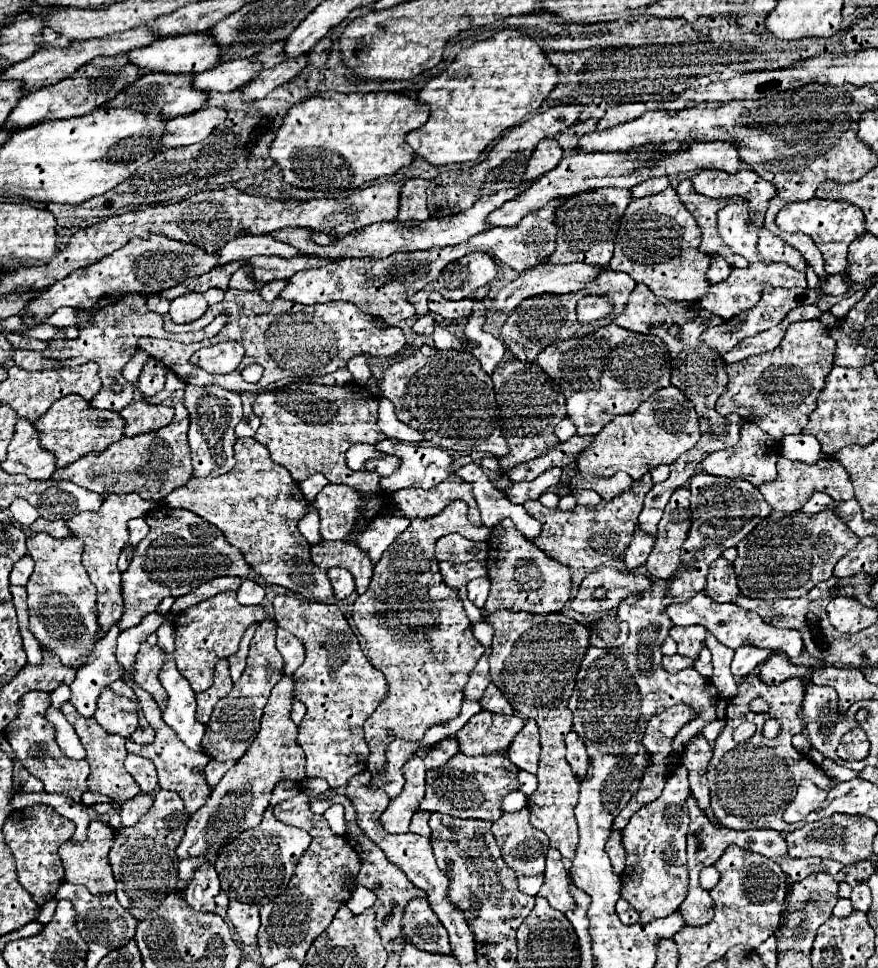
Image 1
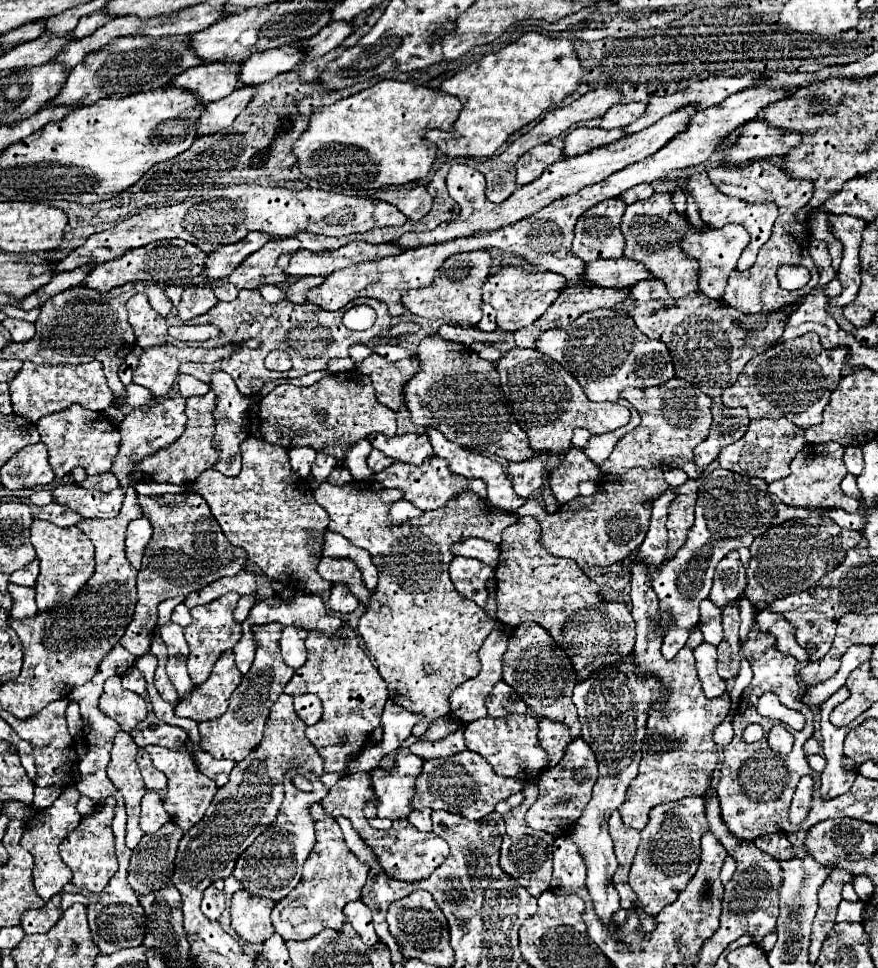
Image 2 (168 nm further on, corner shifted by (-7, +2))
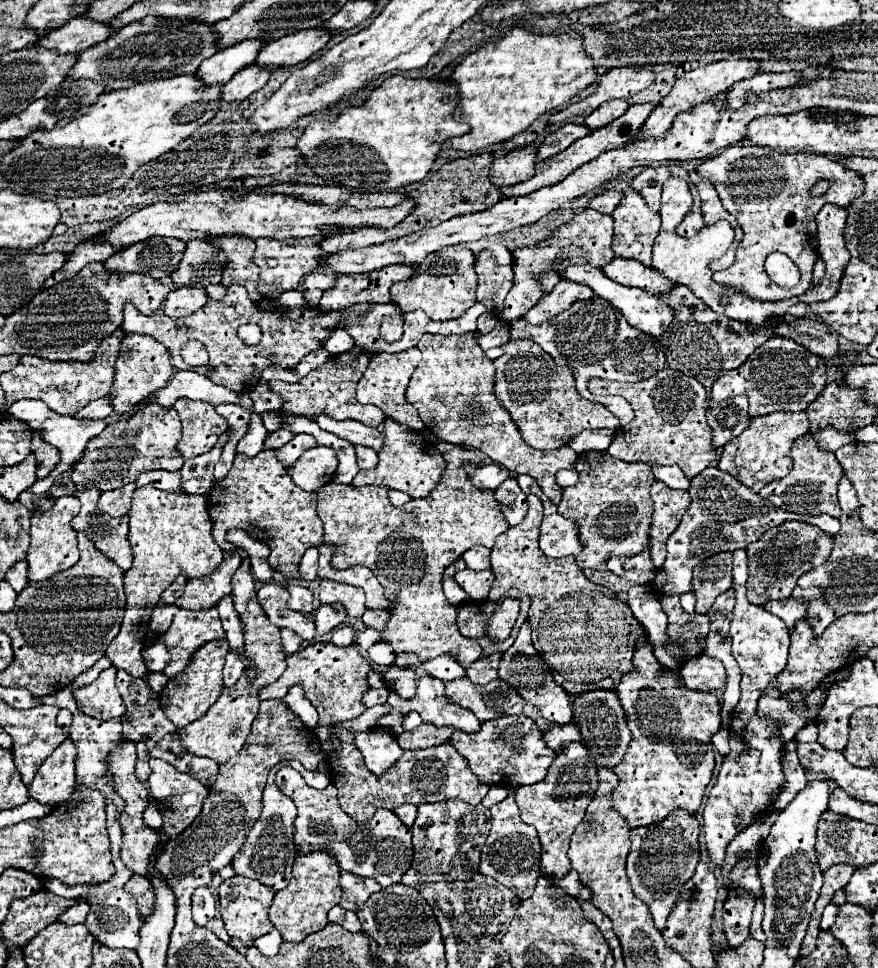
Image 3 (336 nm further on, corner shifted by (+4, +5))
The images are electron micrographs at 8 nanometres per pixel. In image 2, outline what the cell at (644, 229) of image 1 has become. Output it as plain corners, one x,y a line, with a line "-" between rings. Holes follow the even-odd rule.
654,193
646,201
628,205
620,227
626,237
624,257
642,263
656,279
664,281
670,297
678,299
686,297
692,291
698,291
696,269
700,269
700,265
696,265
692,257
684,257
684,249
680,249
680,237
684,237
688,229
694,233
700,233
702,229
696,229
686,217
680,217
680,213
676,213
672,205
672,193

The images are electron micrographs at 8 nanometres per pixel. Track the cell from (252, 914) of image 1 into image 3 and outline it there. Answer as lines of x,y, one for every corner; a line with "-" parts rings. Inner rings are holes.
233,876
233,878
221,882
221,886
217,888
217,894
219,894
219,902
221,902
223,924
225,924
225,930
229,936
239,938
245,946
253,946
253,942
259,936
265,936
267,932
273,930
273,924
269,922
269,908
271,908
275,892
269,890
269,886
263,886
261,882
251,880
251,878

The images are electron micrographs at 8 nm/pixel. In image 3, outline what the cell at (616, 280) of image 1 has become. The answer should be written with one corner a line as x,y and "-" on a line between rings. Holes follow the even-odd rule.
563,278
549,294
545,294
537,302
537,306
533,306
525,314
525,320
531,322
531,324
547,322
547,320
555,318
557,314
561,314
563,310
567,310
573,302
587,300
591,296
593,296
593,290
589,286
583,286
583,284
577,284
577,282
569,282
569,280

